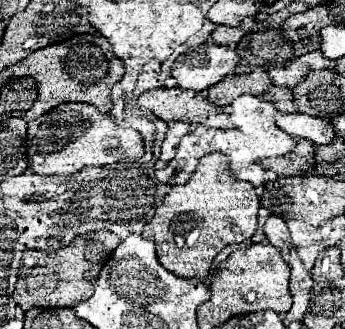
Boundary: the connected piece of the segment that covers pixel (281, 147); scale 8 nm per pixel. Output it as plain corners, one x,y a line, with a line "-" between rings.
255,95
237,97
229,105
229,115
231,115
231,121
237,125
237,129
209,129
209,127
197,125
189,135
185,135
181,139
175,159
171,163
167,163
165,169
155,171
155,177
169,185
183,185
183,183
187,183
187,179
191,177
191,173
195,171
195,165
199,163
199,159
203,155
219,151
231,159
231,173
235,179
249,181
255,187
263,185
265,183
265,167
259,165
259,161
265,157
277,157
277,155
291,153
297,145
297,139
293,139
291,135
287,135
285,131
281,131
277,127
277,123
275,123
277,113
279,111
275,109
275,105
263,101
261,97
255,97

